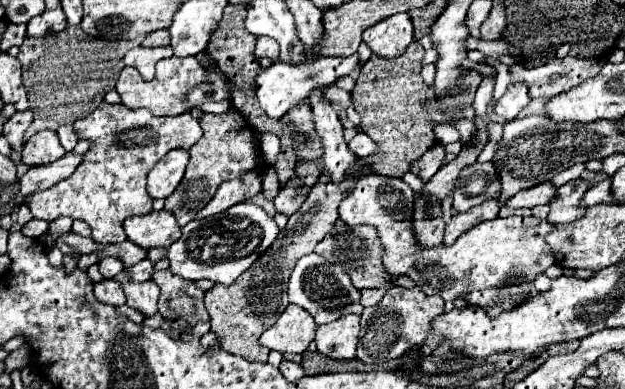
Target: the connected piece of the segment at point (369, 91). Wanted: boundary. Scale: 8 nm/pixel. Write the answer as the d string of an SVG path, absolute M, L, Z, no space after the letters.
M412 42L410 48L402 52L402 56L394 56L394 60L382 60L382 56L372 54L370 60L360 68L360 76L352 90L352 100L360 114L360 128L378 144L378 152L364 158L364 162L370 164L376 174L402 178L410 164L420 160L424 152L436 144L432 132L434 124L454 118L474 118L474 110L470 106L444 110L442 104L436 102L434 88L426 86L420 78L422 56L424 48Z

